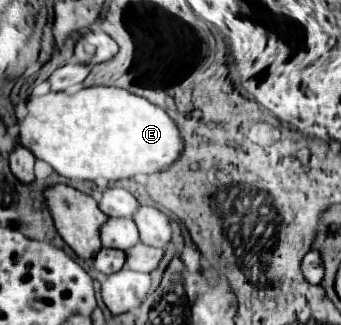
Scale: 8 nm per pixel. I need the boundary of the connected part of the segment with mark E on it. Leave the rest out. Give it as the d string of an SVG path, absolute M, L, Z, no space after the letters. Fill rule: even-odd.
M82 87L76 93L50 91L46 95L30 95L26 107L26 117L18 121L18 137L22 139L22 145L26 145L36 159L50 163L56 173L68 179L106 179L112 183L134 175L148 175L174 163L182 153L182 137L168 113L144 97L132 95L120 87Z

